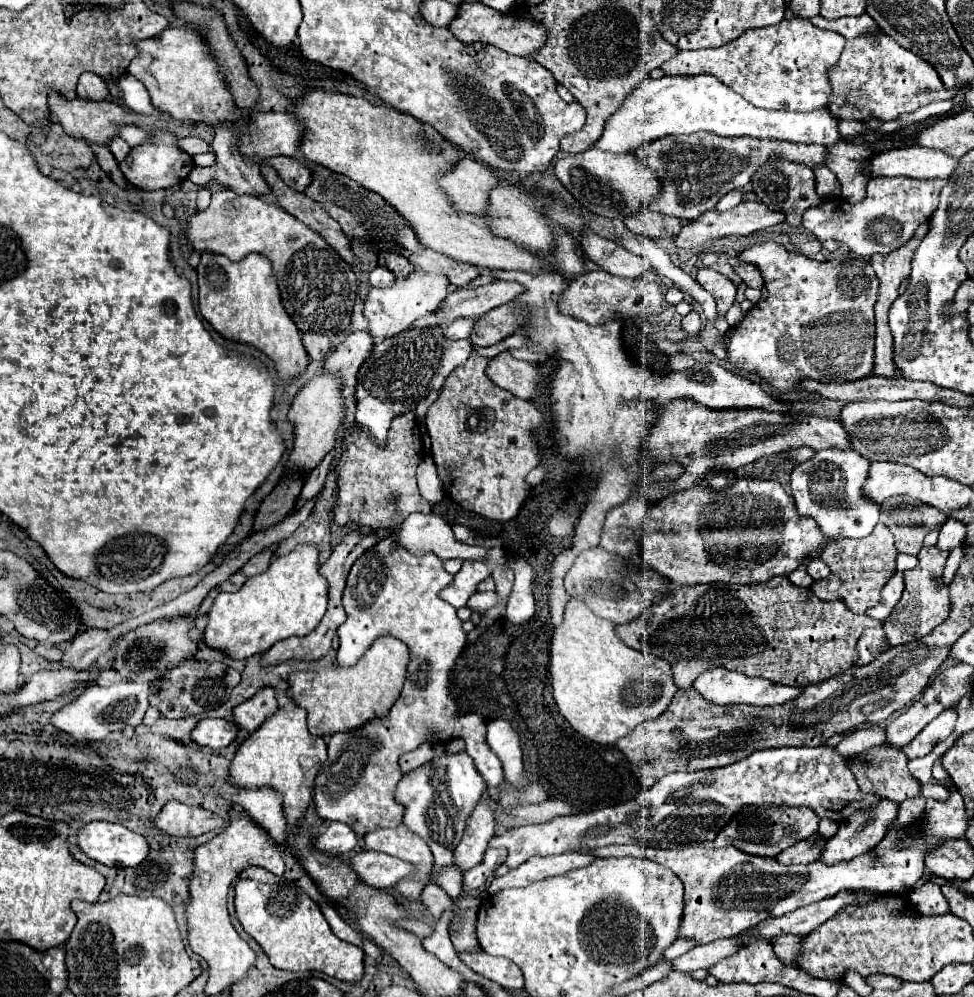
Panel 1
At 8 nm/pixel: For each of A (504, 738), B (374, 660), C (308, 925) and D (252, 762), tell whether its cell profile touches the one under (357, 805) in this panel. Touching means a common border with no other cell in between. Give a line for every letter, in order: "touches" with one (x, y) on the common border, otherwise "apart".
A: touches (494, 754)
B: touches (371, 645)
C: apart
D: touches (320, 766)

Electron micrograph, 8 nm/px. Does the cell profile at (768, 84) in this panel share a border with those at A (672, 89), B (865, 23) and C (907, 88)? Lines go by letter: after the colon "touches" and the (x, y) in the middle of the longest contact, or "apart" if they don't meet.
A: touches (742, 97)
B: touches (828, 28)
C: touches (829, 74)

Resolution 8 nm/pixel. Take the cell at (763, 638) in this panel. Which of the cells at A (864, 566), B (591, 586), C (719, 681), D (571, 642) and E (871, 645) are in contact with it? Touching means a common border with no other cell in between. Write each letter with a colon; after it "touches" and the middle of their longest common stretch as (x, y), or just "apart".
A: touches (835, 600)
B: touches (646, 611)
C: touches (748, 676)
D: touches (649, 653)
E: touches (860, 637)

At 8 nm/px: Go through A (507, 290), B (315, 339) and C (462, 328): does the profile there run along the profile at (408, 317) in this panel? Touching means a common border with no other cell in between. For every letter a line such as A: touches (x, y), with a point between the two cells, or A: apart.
A: touches (442, 301)
B: apart
C: apart

